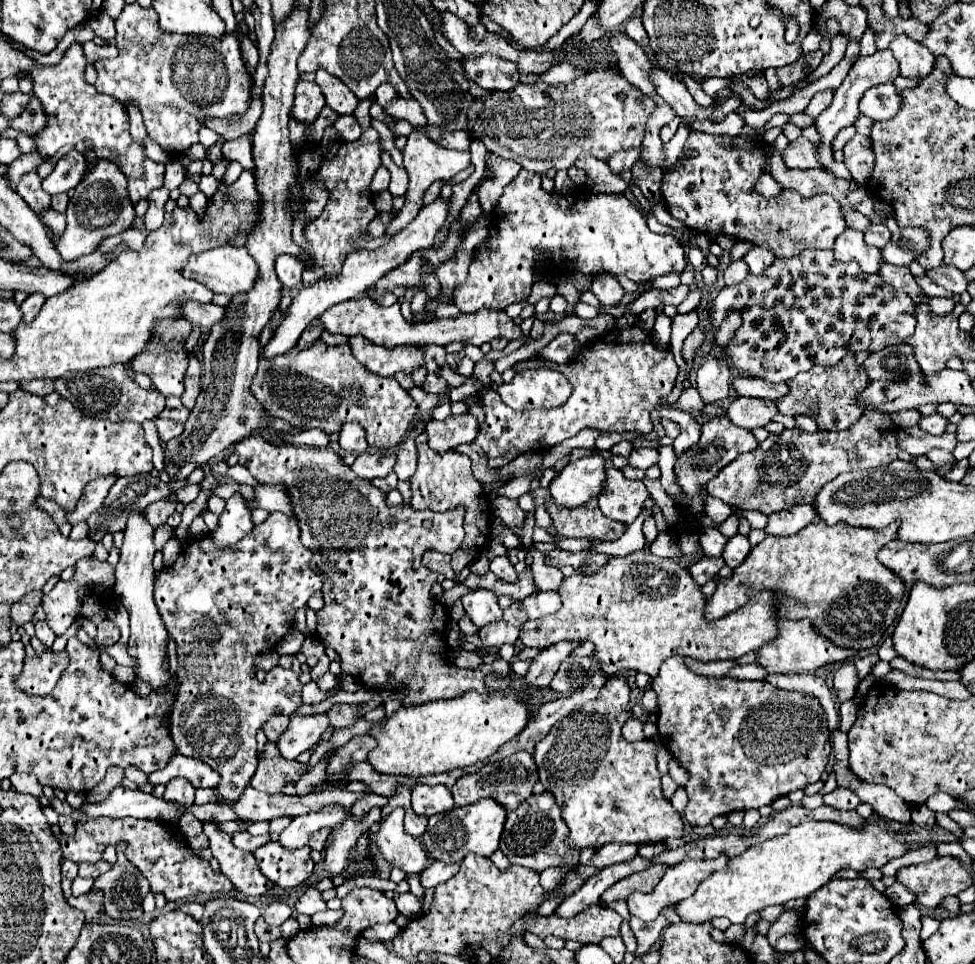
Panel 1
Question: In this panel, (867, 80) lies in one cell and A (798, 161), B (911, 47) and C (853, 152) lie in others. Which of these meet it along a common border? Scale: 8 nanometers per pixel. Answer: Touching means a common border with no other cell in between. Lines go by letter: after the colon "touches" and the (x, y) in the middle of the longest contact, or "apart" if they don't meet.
A: touches (817, 156)
B: touches (895, 60)
C: touches (848, 171)

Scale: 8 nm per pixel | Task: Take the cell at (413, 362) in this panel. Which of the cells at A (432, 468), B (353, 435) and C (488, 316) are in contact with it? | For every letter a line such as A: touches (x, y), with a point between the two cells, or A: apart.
A: apart
B: apart
C: touches (379, 343)

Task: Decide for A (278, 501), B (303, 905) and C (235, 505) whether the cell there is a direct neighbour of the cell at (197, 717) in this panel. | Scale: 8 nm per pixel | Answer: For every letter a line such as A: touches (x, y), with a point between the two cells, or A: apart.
A: touches (281, 512)
B: apart
C: touches (233, 545)

